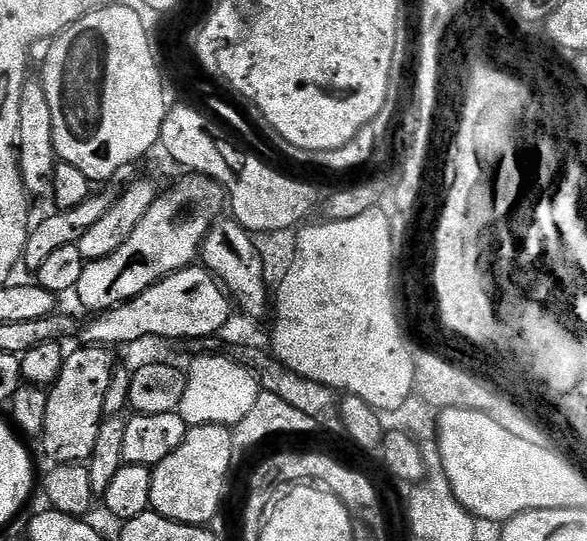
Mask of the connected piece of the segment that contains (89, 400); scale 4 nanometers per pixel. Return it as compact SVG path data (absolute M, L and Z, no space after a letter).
M89 344L83 350L69 351L60 368L60 376L48 390L48 412L44 412L44 428L40 435L46 454L55 463L89 463L92 448L96 448L96 435L104 421L106 409L104 396L108 392L110 378L114 375L116 363L109 349Z

